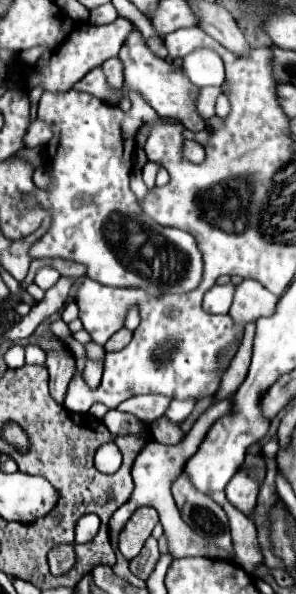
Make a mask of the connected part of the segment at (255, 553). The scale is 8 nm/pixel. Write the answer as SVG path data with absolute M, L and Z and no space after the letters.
M223 491L219 495L211 495L211 499L215 499L229 517L235 561L239 561L239 565L243 569L247 569L249 575L253 575L253 569L259 563L263 563L263 553L261 553L261 547L257 541L257 529L255 529L253 521L249 521L241 511L235 511L235 507L231 507L231 503L227 503Z

